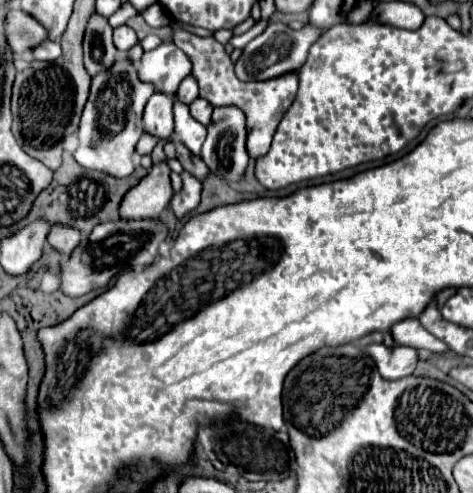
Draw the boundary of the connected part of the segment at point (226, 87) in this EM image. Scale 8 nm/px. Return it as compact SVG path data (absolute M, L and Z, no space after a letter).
M170 24L172 28L172 42L190 58L192 62L192 76L198 82L200 88L200 98L208 100L214 108L220 106L236 106L244 112L246 116L246 124L248 124L248 136L246 136L246 150L250 154L250 158L260 158L266 156L266 152L270 150L270 142L272 136L278 128L280 118L284 116L284 112L290 108L290 104L294 102L296 90L298 90L298 74L284 74L276 80L266 80L266 82L240 82L234 76L234 64L230 60L230 56L226 54L224 46L208 36L196 36L192 32L186 32L184 28L180 28L178 24Z

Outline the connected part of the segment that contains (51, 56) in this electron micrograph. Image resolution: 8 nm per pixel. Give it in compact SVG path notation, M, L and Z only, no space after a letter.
M46 40L34 48L36 60L56 60L60 54L62 54L62 50L60 50L60 44L56 40Z

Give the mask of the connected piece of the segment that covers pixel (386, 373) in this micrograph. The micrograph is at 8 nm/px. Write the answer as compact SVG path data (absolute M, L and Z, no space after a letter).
M370 344L366 346L366 352L374 358L382 378L388 380L410 376L418 364L418 352L408 346L386 348L384 344Z

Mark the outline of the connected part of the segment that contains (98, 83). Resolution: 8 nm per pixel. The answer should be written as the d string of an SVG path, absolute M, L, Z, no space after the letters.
M120 54L112 68L92 78L90 98L82 112L82 122L78 130L78 150L74 152L74 160L84 170L98 170L102 174L114 178L126 178L134 172L134 146L140 140L142 126L142 110L148 98L152 96L152 84L144 84L138 80L136 66Z

